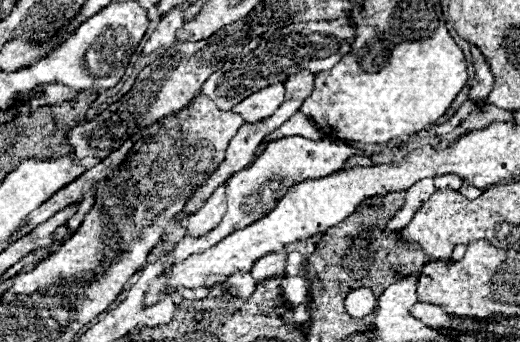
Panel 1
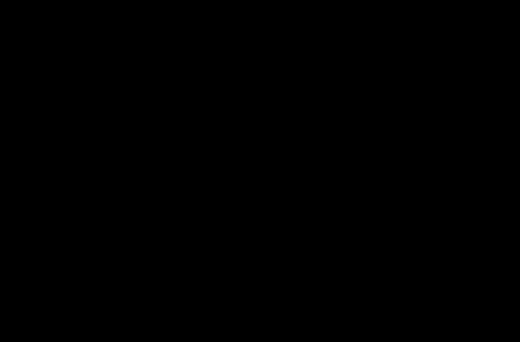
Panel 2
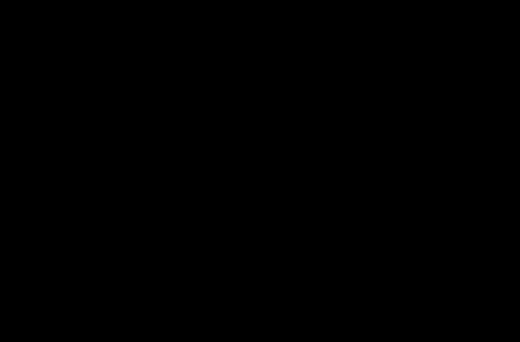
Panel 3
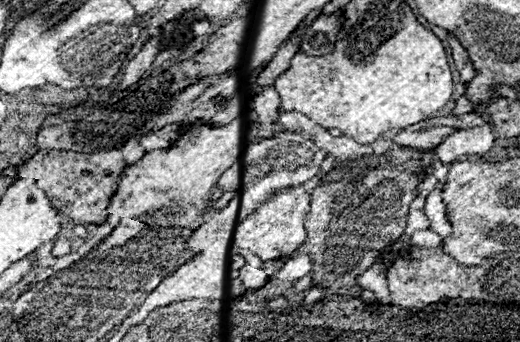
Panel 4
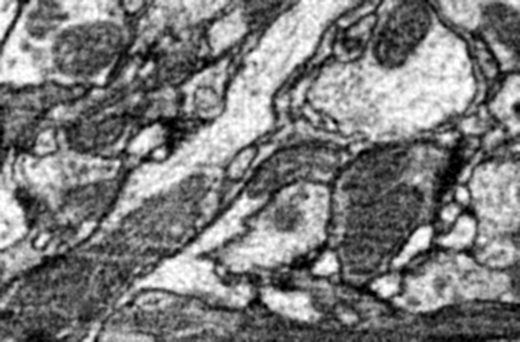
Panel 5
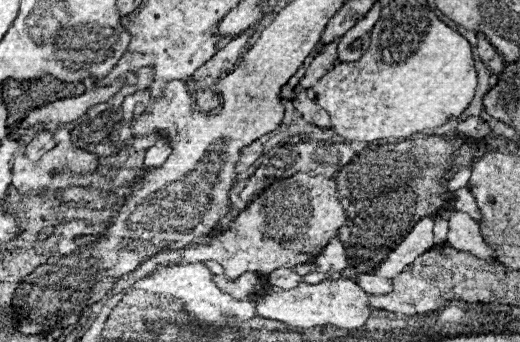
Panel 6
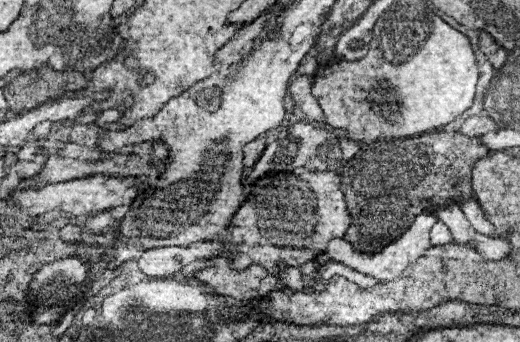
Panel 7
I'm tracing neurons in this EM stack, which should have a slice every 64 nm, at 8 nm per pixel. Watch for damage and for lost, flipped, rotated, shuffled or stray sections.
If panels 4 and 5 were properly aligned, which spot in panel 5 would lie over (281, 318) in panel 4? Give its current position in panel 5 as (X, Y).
(292, 319)

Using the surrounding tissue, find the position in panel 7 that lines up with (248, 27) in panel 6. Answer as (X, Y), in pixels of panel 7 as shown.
(248, 27)

